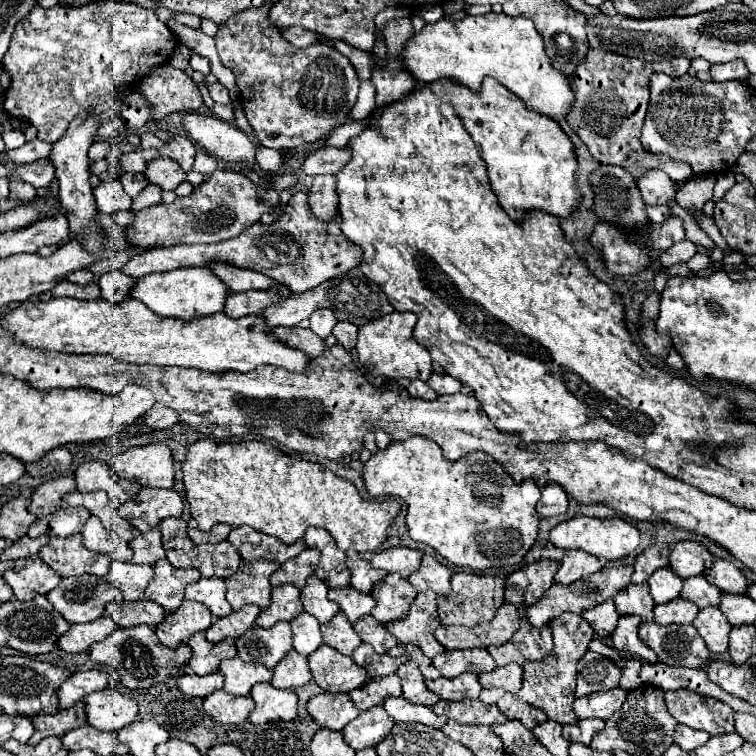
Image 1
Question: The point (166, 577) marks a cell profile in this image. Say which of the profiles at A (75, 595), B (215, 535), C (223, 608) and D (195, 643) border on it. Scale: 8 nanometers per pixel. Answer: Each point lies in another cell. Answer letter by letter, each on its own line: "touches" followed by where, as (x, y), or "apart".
A: apart
B: apart
C: touches (187, 585)
D: apart

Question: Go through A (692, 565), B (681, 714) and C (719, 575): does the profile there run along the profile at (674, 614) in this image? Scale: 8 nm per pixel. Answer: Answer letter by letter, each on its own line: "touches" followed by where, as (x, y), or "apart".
A: apart
B: apart
C: apart

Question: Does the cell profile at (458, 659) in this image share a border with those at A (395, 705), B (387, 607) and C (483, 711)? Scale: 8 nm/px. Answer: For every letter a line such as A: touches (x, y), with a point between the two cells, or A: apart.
A: apart
B: apart
C: apart

